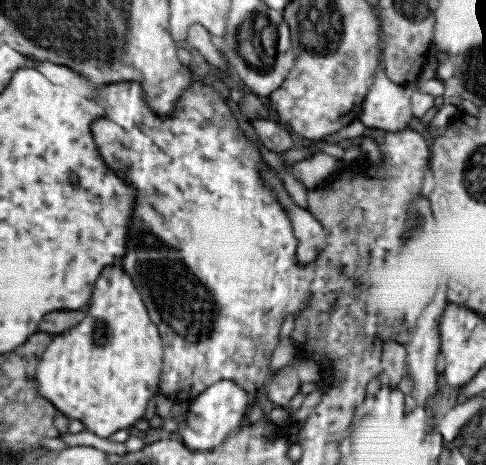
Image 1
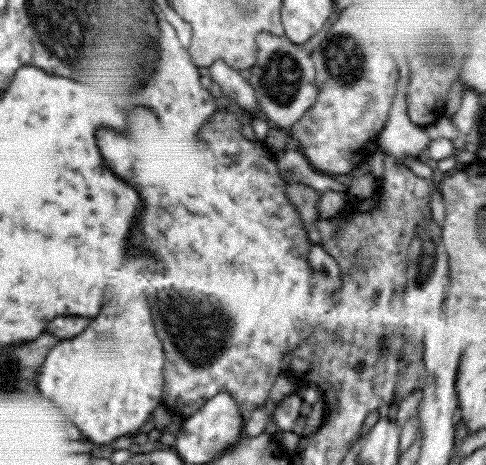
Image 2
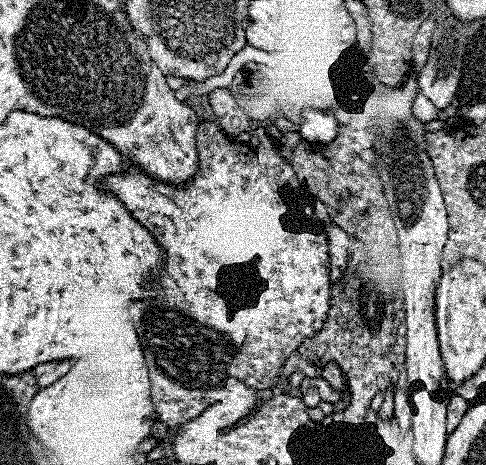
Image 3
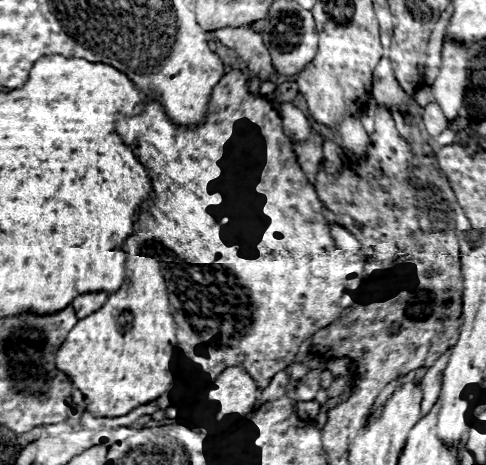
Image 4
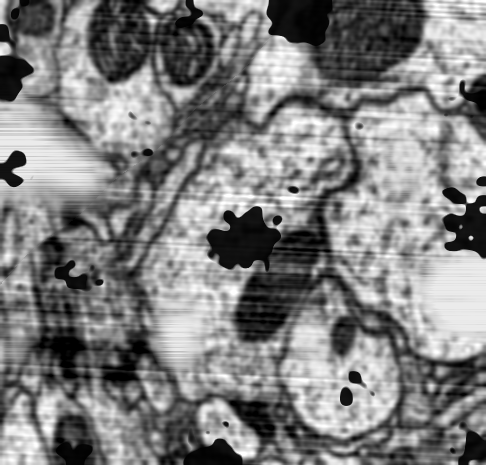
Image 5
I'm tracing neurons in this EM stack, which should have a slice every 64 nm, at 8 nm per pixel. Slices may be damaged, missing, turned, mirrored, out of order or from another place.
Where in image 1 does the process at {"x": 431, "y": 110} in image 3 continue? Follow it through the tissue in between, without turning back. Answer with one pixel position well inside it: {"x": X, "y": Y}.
{"x": 421, "y": 103}

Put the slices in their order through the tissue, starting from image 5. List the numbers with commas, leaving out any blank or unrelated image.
5, 1, 2, 4, 3

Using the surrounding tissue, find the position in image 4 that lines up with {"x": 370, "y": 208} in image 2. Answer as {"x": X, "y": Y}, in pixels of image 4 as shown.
{"x": 373, "y": 179}

